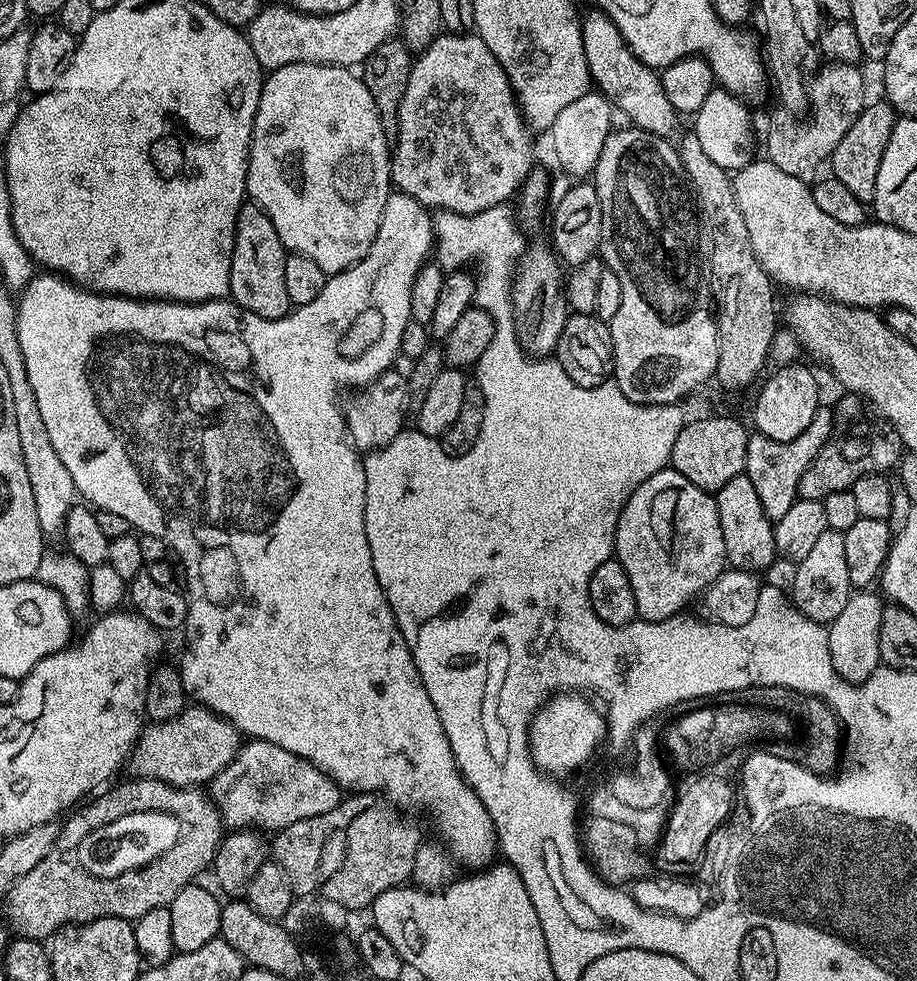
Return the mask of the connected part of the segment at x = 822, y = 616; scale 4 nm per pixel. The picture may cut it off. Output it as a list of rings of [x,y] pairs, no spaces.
[[[823,532],[816,545],[806,554],[806,558],[802,558],[795,568],[792,592],[790,588],[791,603],[806,618],[825,626],[831,624],[834,618],[838,618],[838,614],[842,614],[848,597],[854,591],[846,567],[846,542],[843,532]]]

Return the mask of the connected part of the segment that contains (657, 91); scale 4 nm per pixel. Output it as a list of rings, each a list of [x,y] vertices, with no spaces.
[[[599,10],[591,11],[583,13],[580,29],[593,85],[612,101],[614,107],[626,114],[631,127],[641,128],[655,136],[675,137],[676,127],[682,120],[662,90],[660,72],[646,66],[636,57],[626,38],[622,38],[622,30],[614,26],[611,18]]]

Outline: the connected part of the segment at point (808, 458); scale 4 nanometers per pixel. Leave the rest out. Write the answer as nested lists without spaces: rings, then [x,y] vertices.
[[[822,406],[814,414],[814,422],[810,422],[810,426],[806,426],[806,430],[798,434],[798,438],[775,445],[776,457],[773,460],[764,460],[756,469],[755,467],[751,469],[754,490],[758,490],[758,498],[773,522],[781,520],[790,511],[790,506],[794,506],[794,502],[800,495],[800,479],[802,474],[806,474],[806,466],[810,466],[818,450],[832,439],[833,415],[831,407]]]

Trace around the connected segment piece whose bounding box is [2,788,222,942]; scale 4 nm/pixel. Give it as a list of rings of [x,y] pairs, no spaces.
[[[178,788],[178,796],[174,796],[174,802],[180,802],[178,812],[180,837],[170,850],[166,850],[161,856],[141,868],[131,869],[129,872],[118,874],[117,877],[96,877],[81,868],[78,863],[71,859],[68,861],[65,853],[50,852],[46,858],[42,858],[42,862],[38,862],[38,866],[34,866],[34,870],[22,874],[22,878],[18,878],[18,882],[14,882],[14,886],[10,886],[10,890],[2,897],[4,916],[9,920],[7,923],[11,931],[31,940],[44,942],[60,928],[83,926],[98,918],[122,918],[135,922],[150,910],[169,907],[175,895],[188,884],[193,883],[199,872],[207,873],[211,869],[212,859],[216,857],[216,851],[222,839],[220,812],[216,809],[215,802],[205,793],[203,796],[202,793],[200,788]]]

